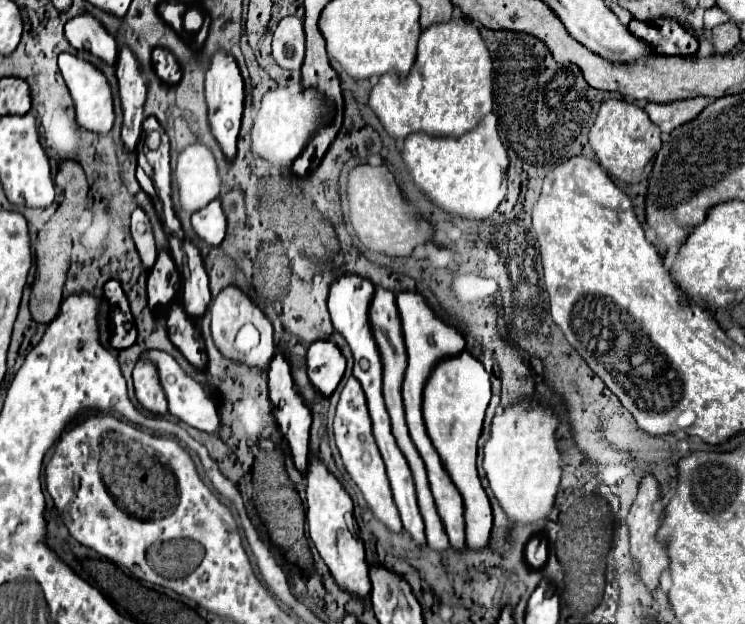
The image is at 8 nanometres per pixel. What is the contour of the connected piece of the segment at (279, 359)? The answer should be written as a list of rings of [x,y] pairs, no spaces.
[[[275,354],[271,366],[269,366],[269,400],[271,400],[271,410],[273,410],[273,418],[281,430],[281,434],[287,438],[291,454],[293,454],[293,462],[297,466],[297,470],[305,476],[307,474],[307,464],[309,464],[309,426],[311,426],[311,412],[309,406],[303,402],[303,398],[299,396],[293,378],[291,378],[291,368],[285,360],[285,356]]]

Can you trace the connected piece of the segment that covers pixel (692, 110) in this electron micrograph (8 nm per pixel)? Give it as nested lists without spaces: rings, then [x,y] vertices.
[[[703,96],[689,98],[689,100],[677,100],[673,104],[649,102],[645,104],[645,112],[661,128],[661,132],[671,132],[673,128],[693,120],[707,106],[707,102],[709,100]]]

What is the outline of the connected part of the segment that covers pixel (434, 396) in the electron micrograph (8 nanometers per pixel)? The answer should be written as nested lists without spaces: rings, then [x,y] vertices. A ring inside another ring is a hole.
[[[461,352],[453,358],[441,360],[433,374],[429,376],[423,392],[423,420],[427,434],[445,464],[453,484],[463,496],[465,506],[465,538],[467,546],[475,552],[483,552],[489,546],[489,536],[493,528],[493,514],[489,498],[477,476],[477,442],[481,438],[485,412],[491,400],[491,382],[483,364],[475,360],[469,352]]]

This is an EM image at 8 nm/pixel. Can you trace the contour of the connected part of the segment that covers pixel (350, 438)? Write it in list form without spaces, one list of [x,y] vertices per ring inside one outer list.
[[[349,378],[347,384],[341,390],[341,398],[337,404],[337,412],[335,412],[335,422],[333,422],[333,432],[335,432],[335,442],[337,448],[341,452],[343,458],[343,466],[347,470],[347,474],[351,476],[351,480],[359,486],[363,498],[367,500],[373,516],[383,522],[391,532],[401,534],[403,526],[401,526],[401,518],[397,512],[397,506],[393,502],[391,496],[391,488],[389,488],[389,480],[385,474],[385,464],[383,458],[379,454],[379,448],[375,444],[373,432],[371,432],[371,418],[367,412],[367,402],[365,402],[365,394],[361,384],[357,382],[357,378]]]

